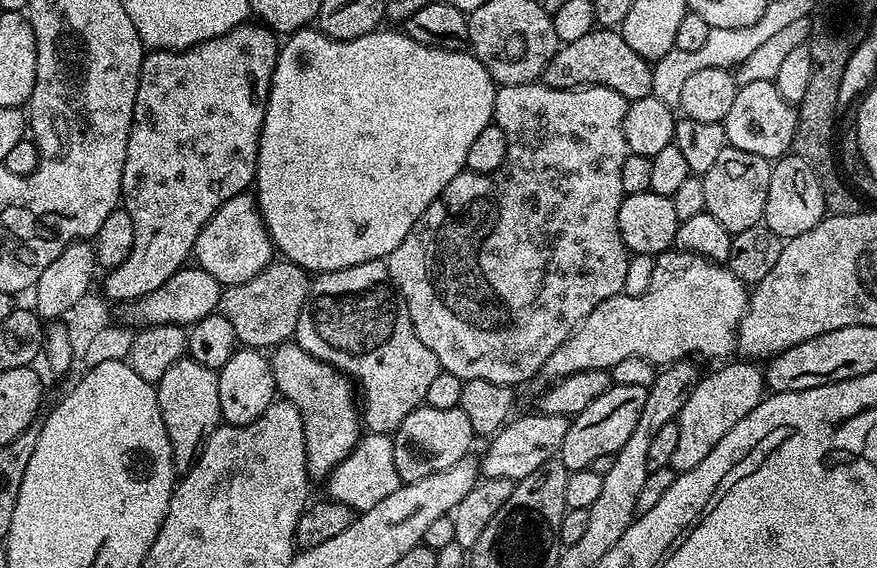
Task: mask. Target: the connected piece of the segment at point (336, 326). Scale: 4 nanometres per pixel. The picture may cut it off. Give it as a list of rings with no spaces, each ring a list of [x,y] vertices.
[[[371,260],[358,266],[346,266],[346,270],[319,273],[308,285],[308,297],[298,318],[294,343],[302,346],[306,354],[354,378],[362,393],[362,424],[368,432],[395,432],[398,426],[402,426],[406,414],[424,404],[426,389],[442,371],[438,358],[434,358],[433,352],[422,346],[418,334],[414,334],[406,302],[393,286],[384,260]]]

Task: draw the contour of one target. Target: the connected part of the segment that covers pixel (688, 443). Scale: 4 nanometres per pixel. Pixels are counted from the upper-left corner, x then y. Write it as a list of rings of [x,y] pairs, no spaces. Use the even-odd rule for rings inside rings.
[[[724,362],[716,366],[721,366],[721,368],[714,369],[709,376],[708,373],[701,375],[699,382],[695,384],[691,394],[686,398],[682,410],[676,415],[675,421],[678,426],[678,447],[674,449],[674,458],[670,465],[676,474],[694,470],[694,466],[698,466],[698,462],[702,462],[702,458],[706,458],[706,454],[710,454],[710,450],[714,450],[714,446],[718,446],[718,442],[722,442],[722,438],[726,438],[730,435],[732,429],[740,427],[742,418],[746,418],[746,414],[750,414],[750,410],[754,410],[754,406],[758,406],[766,395],[764,373],[759,363],[728,363],[732,362]]]

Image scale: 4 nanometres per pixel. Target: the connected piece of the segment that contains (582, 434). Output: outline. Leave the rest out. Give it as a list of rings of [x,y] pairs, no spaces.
[[[612,384],[586,410],[571,417],[566,430],[566,438],[562,438],[558,458],[567,466],[569,472],[577,472],[590,468],[594,458],[602,455],[615,456],[616,451],[626,446],[626,438],[634,434],[634,426],[638,426],[638,417],[642,415],[642,406],[646,406],[648,389],[642,386],[618,386]]]

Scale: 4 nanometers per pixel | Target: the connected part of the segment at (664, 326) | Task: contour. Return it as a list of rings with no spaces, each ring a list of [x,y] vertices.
[[[669,250],[661,252],[655,257],[652,268],[652,281],[645,292],[637,296],[621,294],[611,296],[602,302],[578,325],[573,332],[546,358],[542,369],[542,376],[548,382],[555,382],[566,378],[570,374],[578,374],[582,370],[603,368],[610,370],[622,358],[637,356],[646,358],[646,362],[657,366],[667,366],[677,360],[688,357],[701,356],[704,360],[728,358],[736,348],[736,331],[744,311],[748,309],[749,289],[723,263],[713,262],[706,256],[699,256],[696,252],[687,250]]]

